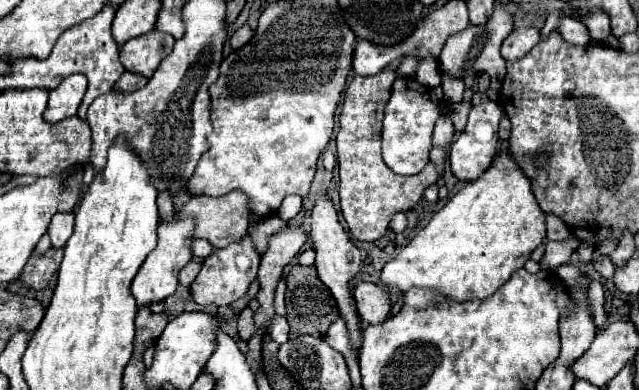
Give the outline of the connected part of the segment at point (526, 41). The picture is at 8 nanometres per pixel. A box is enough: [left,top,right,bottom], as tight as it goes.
[501,26,541,60]

